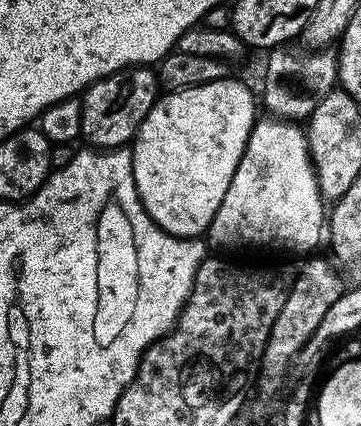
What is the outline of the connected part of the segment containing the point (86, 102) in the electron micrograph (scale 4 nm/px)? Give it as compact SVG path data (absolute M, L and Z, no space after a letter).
M137 65L131 69L119 69L100 81L89 85L79 98L81 109L80 137L88 140L93 150L118 149L127 146L136 136L136 129L146 119L150 107L154 107L162 86L155 68Z

